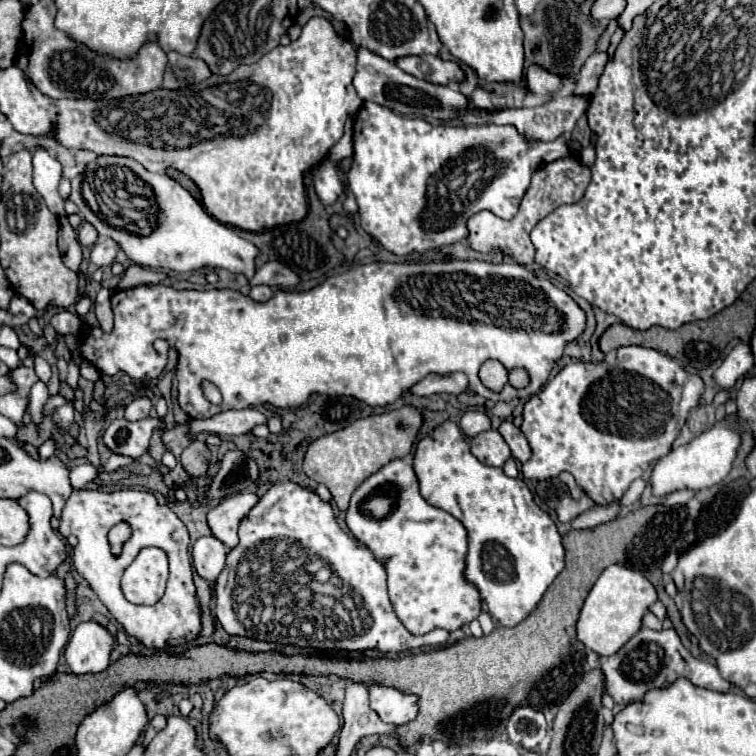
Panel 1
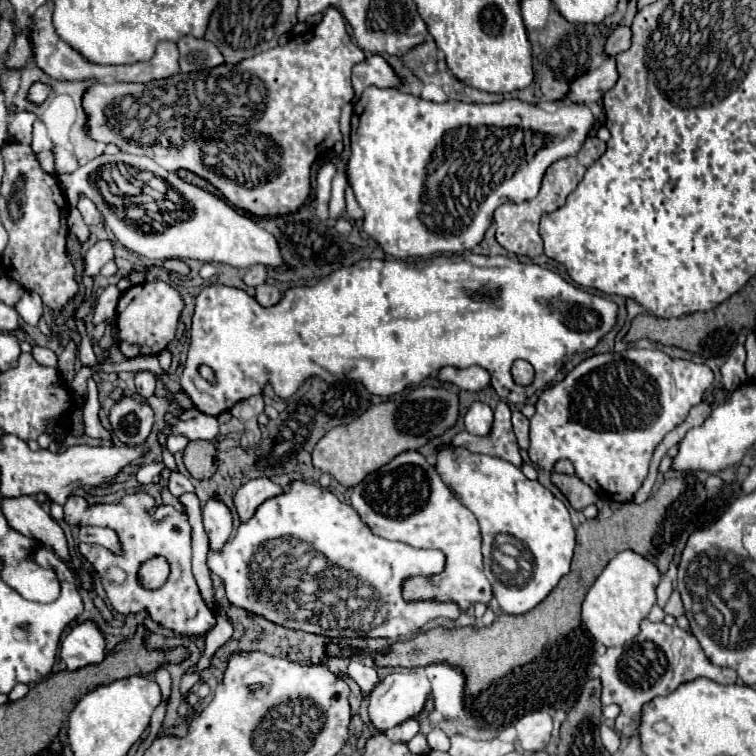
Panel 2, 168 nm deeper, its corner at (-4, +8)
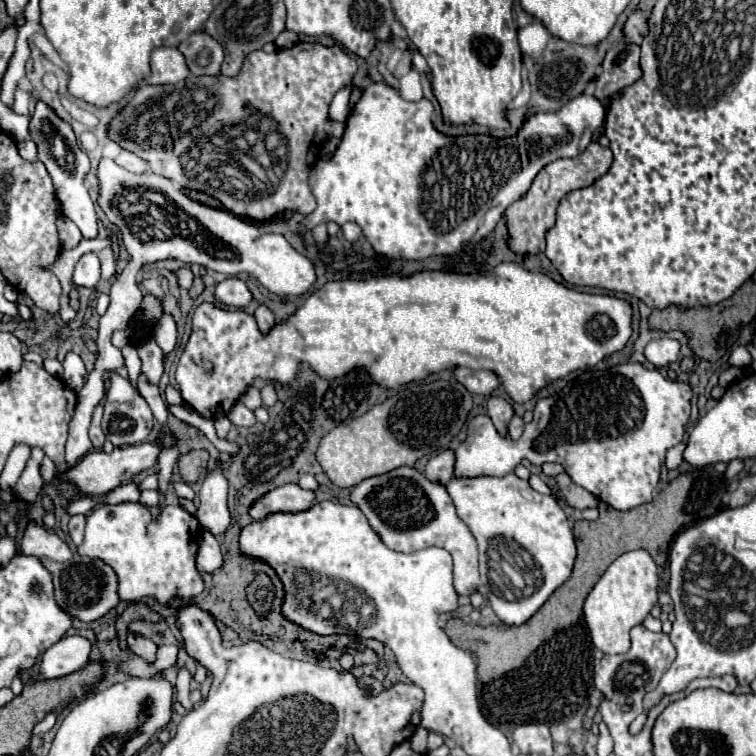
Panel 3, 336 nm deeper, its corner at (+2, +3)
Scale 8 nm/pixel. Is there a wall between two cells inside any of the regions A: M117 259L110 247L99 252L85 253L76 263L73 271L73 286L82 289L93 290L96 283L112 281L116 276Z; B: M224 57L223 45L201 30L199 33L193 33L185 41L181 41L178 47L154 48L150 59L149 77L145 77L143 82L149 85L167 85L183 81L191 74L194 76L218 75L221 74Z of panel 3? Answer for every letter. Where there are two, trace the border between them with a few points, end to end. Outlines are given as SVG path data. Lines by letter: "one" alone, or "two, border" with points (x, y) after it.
A: two, border (97, 252), (100, 263), (100, 279), (102, 281)
B: two, border (177, 47), (177, 50), (184, 57), (190, 74)

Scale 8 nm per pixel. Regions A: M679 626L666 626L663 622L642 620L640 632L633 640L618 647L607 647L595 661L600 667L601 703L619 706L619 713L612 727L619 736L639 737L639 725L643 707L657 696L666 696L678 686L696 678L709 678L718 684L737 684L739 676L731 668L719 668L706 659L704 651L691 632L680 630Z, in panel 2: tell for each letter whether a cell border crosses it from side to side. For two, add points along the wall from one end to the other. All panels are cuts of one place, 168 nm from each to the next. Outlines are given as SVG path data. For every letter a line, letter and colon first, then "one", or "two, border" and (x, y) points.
A: one

